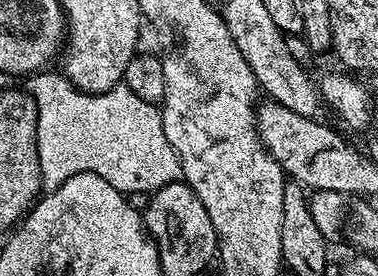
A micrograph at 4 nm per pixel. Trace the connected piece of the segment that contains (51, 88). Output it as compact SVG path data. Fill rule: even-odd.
M37 71L27 78L27 88L36 100L38 111L36 142L40 179L45 190L56 189L66 179L79 173L93 173L102 175L102 179L106 179L110 187L122 194L151 195L183 178L184 172L178 155L174 147L170 147L170 139L166 139L163 112L157 106L146 103L146 99L138 99L138 95L134 95L134 91L127 89L123 83L105 93L84 93L73 87L71 81L59 72L48 72Z

